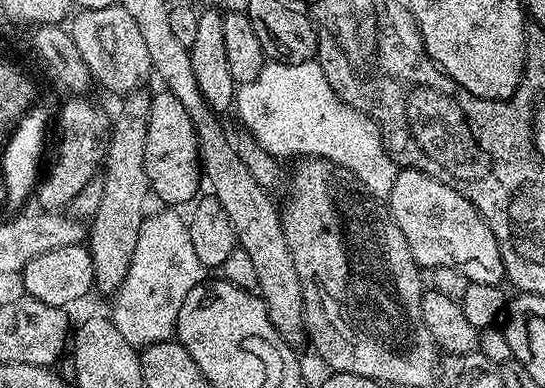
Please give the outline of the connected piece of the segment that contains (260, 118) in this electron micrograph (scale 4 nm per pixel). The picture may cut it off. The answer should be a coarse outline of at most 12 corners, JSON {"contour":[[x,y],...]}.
{"contour":[[267,60],[236,113],[270,156],[389,198],[400,166],[317,60]]}

